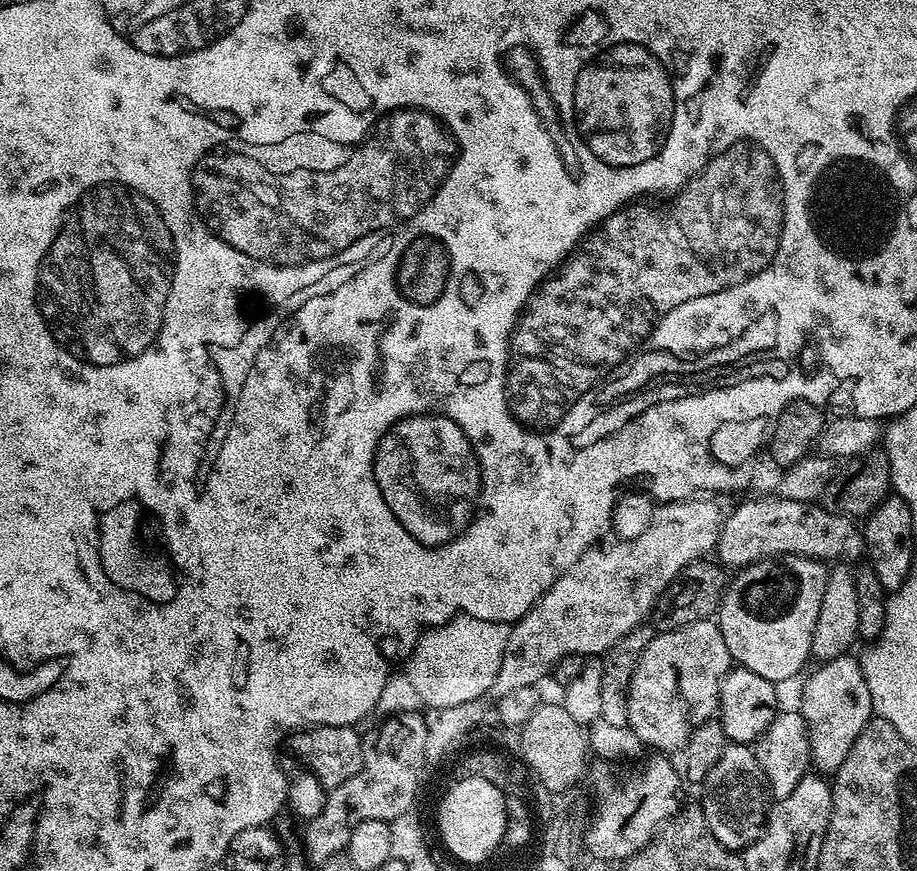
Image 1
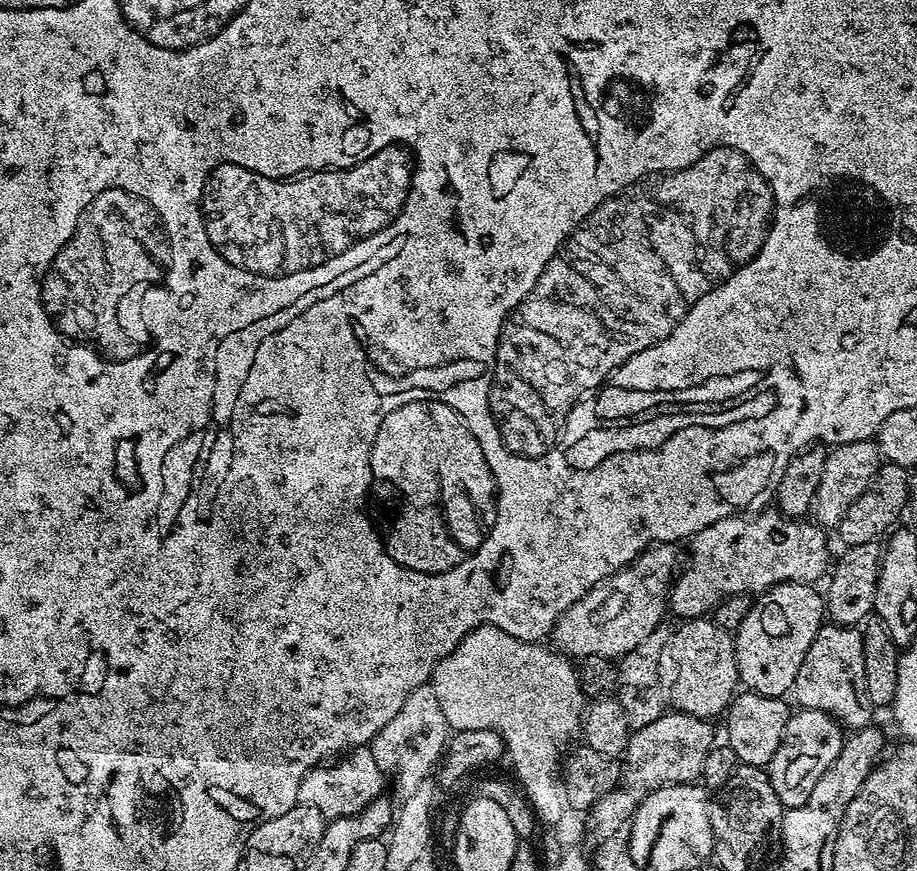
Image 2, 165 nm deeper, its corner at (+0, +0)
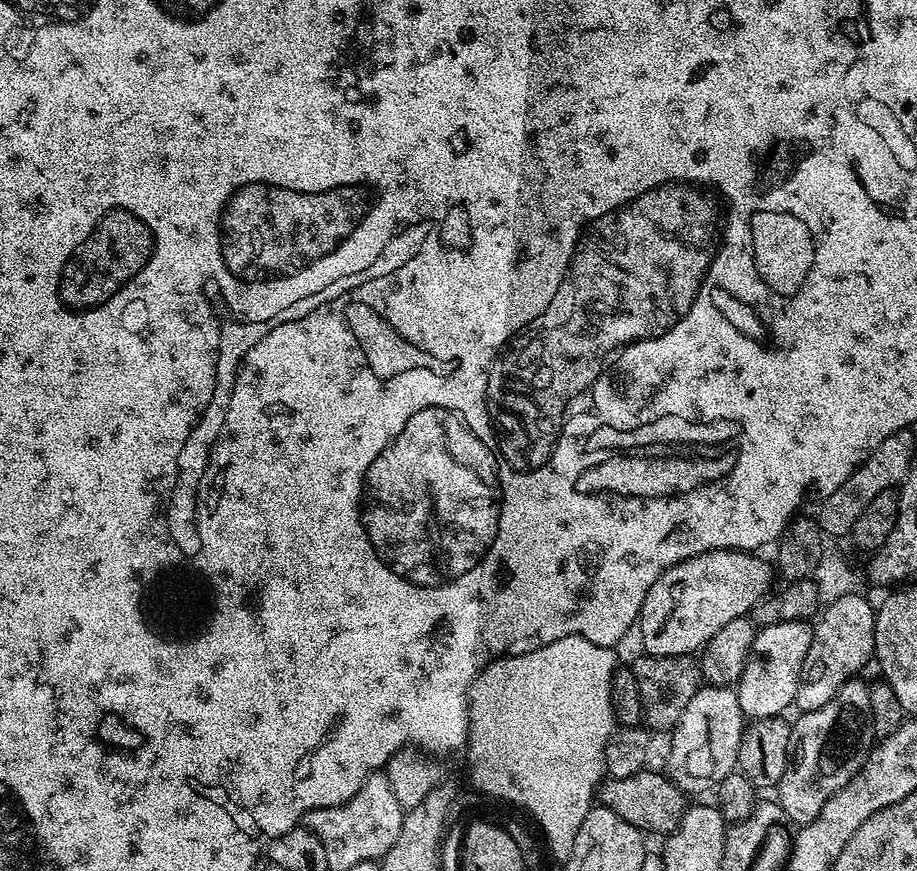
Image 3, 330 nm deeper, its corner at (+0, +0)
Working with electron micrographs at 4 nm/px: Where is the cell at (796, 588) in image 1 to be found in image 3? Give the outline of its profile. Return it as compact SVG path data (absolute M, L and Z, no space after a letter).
M803 620L777 622L757 631L746 666L735 685L736 697L745 717L764 720L767 716L779 716L793 707L802 674L802 662L806 662L806 650L812 641L811 623Z

